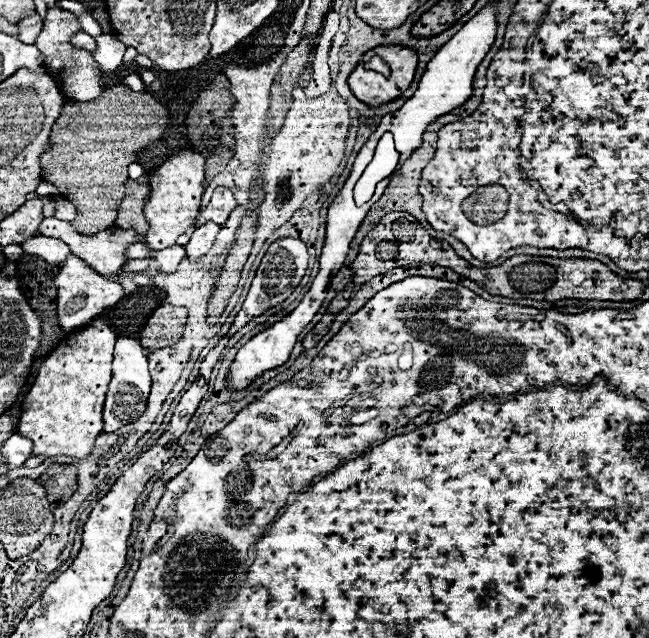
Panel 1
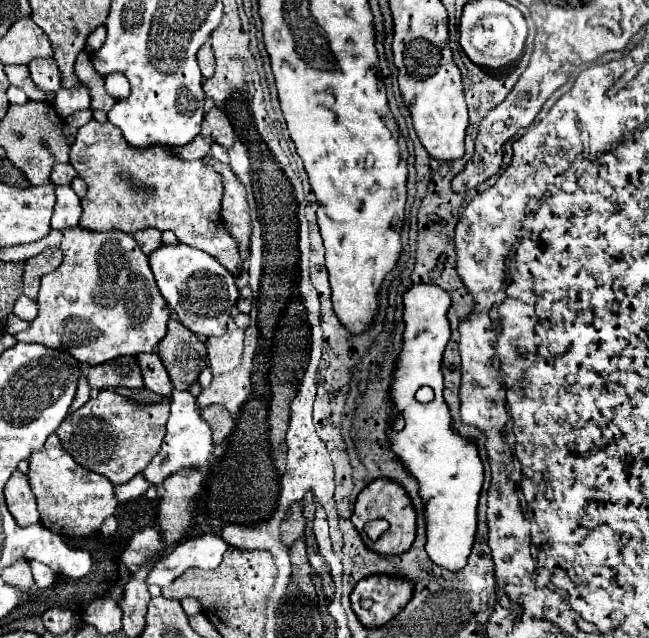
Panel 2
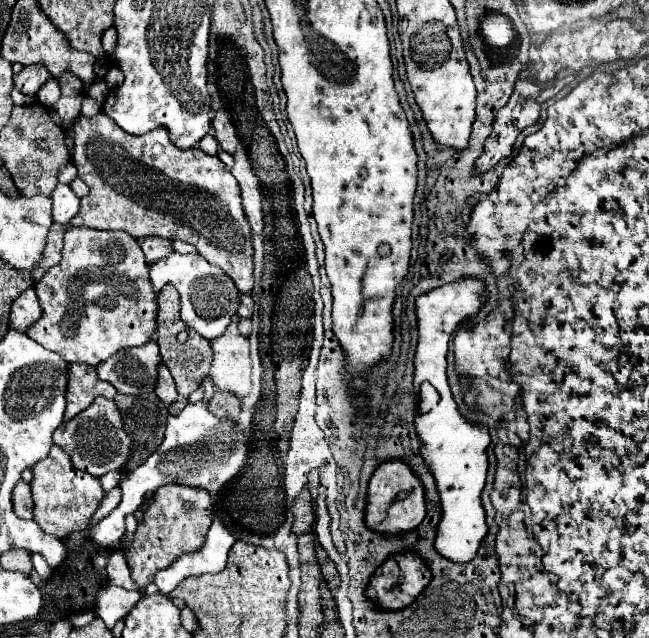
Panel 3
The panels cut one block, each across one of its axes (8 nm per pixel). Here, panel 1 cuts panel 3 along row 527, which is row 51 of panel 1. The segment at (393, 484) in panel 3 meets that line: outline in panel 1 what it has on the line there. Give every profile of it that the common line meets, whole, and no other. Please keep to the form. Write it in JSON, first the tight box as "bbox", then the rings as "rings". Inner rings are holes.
{"bbox":[348,46,418,106],"rings":[[[378,46],[376,50],[368,50],[362,60],[358,62],[358,66],[352,70],[352,74],[348,76],[348,86],[350,90],[354,92],[354,96],[358,100],[362,100],[364,104],[368,106],[380,106],[380,104],[386,104],[386,102],[392,102],[396,100],[398,96],[402,96],[402,92],[412,84],[414,80],[414,70],[416,70],[416,64],[418,64],[418,54],[414,48],[408,48],[408,46]],[[372,56],[382,56],[388,66],[390,66],[390,76],[384,78],[380,76],[378,72],[372,72],[372,70],[364,70],[364,64],[372,58]]]}

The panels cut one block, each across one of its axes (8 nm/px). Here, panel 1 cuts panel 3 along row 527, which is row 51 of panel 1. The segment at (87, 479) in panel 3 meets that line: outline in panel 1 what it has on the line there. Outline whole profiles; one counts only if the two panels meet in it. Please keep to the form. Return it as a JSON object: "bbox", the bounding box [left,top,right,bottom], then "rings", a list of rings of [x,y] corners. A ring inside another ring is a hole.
{"bbox":[36,4,104,102],"rings":[[[54,4],[52,8],[48,8],[48,14],[44,18],[44,28],[36,40],[36,48],[42,52],[46,72],[56,80],[62,96],[72,102],[90,102],[90,100],[98,98],[104,88],[102,88],[100,66],[92,58],[92,54],[70,44],[70,38],[80,30],[82,30],[82,26],[80,26],[78,18],[72,12],[62,10],[58,4]]]}

